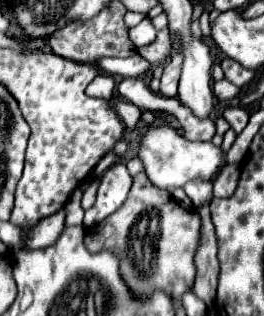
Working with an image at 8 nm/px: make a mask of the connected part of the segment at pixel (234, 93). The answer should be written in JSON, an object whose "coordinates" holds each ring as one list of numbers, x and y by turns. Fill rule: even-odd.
{"coordinates":[[219,80,213,84,213,94,217,100,231,100,243,94,243,88,237,88,235,84,227,82,227,80]]}

